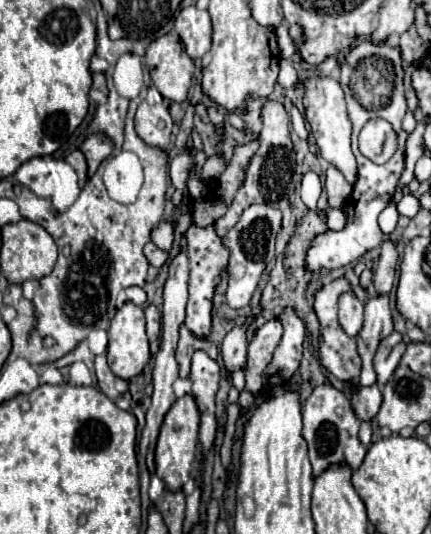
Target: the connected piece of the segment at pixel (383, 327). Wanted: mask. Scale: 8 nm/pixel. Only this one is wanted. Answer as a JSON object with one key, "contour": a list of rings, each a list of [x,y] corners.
{"contour":[[[371,297],[365,303],[365,325],[357,335],[357,351],[363,363],[359,385],[373,385],[377,381],[377,373],[373,371],[373,355],[377,351],[377,343],[381,343],[381,339],[389,337],[393,331],[389,297]]]}

